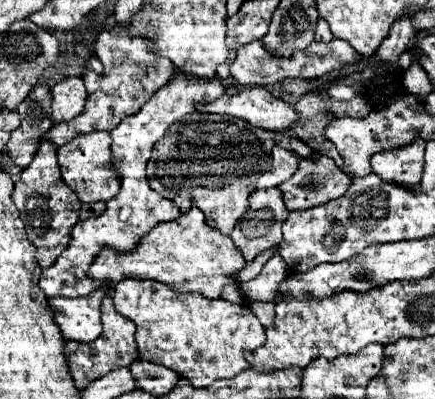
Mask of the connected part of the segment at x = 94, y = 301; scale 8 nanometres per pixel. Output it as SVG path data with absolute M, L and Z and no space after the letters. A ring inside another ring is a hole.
M103 289L89 293L87 297L57 297L49 299L49 307L55 313L55 321L61 327L61 333L69 341L91 343L101 335L99 307L107 293Z

